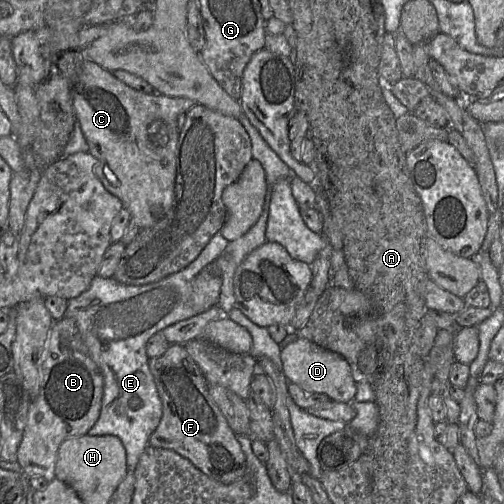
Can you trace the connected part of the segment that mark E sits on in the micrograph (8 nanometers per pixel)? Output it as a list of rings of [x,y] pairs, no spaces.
[[[220,232],[216,233],[186,268],[145,285],[125,285],[113,277],[96,275],[85,292],[68,300],[64,317],[74,320],[91,358],[104,378],[100,415],[87,435],[118,437],[126,450],[128,471],[135,471],[163,413],[149,368],[147,341],[167,326],[196,315],[190,301],[192,280],[222,254],[228,243]]]

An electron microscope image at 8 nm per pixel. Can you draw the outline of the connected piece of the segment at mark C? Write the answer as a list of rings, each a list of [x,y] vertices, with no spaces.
[[[87,58],[74,82],[72,102],[89,152],[95,158],[96,176],[122,202],[140,229],[153,226],[174,199],[178,117],[196,103],[184,97],[139,92]]]

